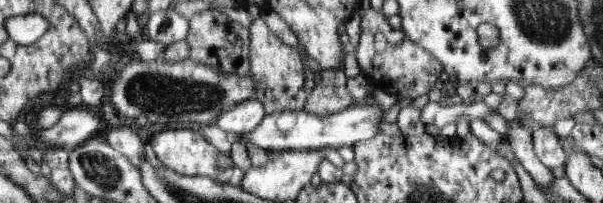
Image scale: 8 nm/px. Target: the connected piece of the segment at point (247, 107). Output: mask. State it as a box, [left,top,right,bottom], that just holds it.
[217,99,266,137]

